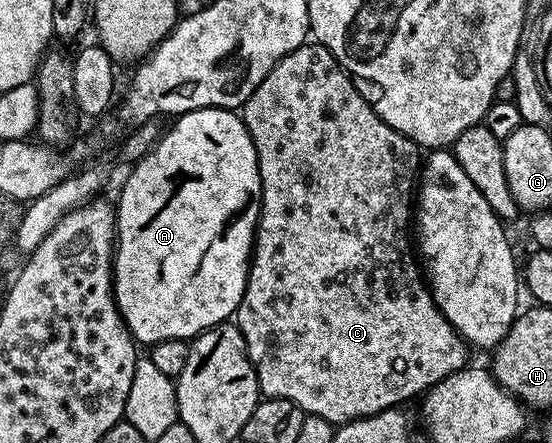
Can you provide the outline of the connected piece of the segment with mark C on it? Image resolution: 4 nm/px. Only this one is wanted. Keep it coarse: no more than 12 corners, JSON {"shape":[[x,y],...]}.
{"shape":[[319,43],[242,116],[234,323],[334,427],[469,364],[410,240],[422,153]]}

